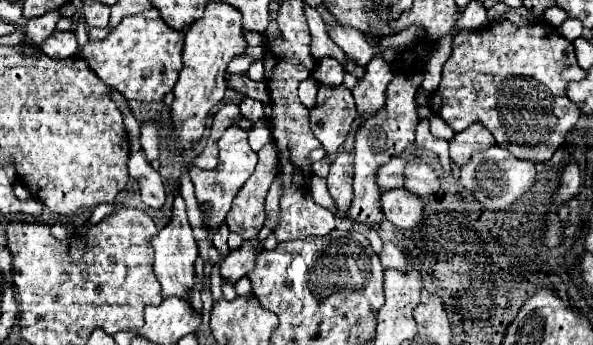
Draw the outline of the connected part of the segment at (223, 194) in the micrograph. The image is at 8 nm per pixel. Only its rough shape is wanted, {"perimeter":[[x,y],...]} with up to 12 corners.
{"perimeter":[[238,125],[218,141],[212,171],[190,169],[196,199],[212,205],[220,227],[240,187],[254,173],[256,153]]}

